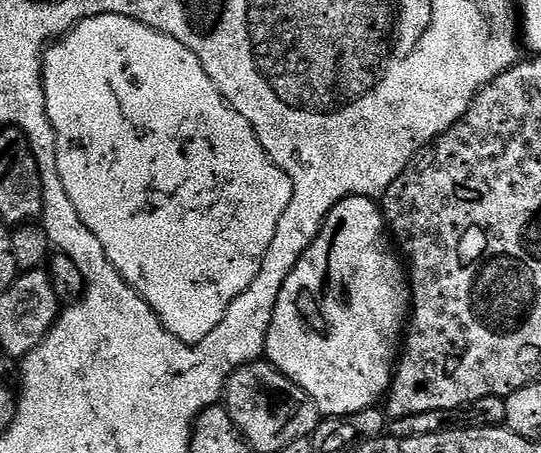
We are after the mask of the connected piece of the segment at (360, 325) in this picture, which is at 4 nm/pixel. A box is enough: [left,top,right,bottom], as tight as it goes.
[264,196,412,417]

